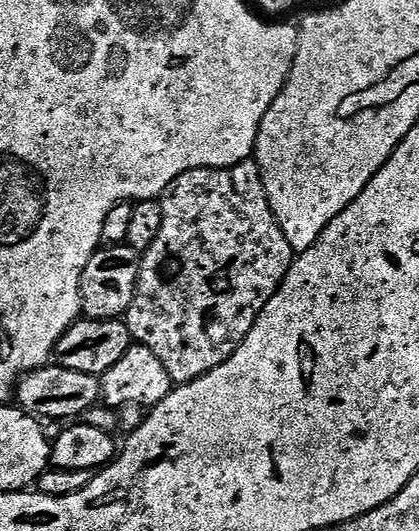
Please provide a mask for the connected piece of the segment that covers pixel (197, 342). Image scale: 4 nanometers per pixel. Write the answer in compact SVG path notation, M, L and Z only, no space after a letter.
M254 161L238 163L232 167L198 167L181 173L181 177L174 179L165 188L161 202L163 205L161 233L157 233L157 241L153 241L153 245L149 245L149 249L142 252L139 260L139 280L135 286L135 296L127 310L125 322L132 340L138 346L150 349L161 360L161 365L165 365L166 371L169 372L172 384L182 385L192 383L194 379L200 379L202 375L208 375L210 371L217 369L217 365L224 363L243 344L249 329L253 329L265 305L283 284L284 277L287 276L291 264L297 258L297 252L291 248L289 241L285 241L285 233L281 233L281 225L277 225L277 217L265 193L263 172L259 170L258 163Z

